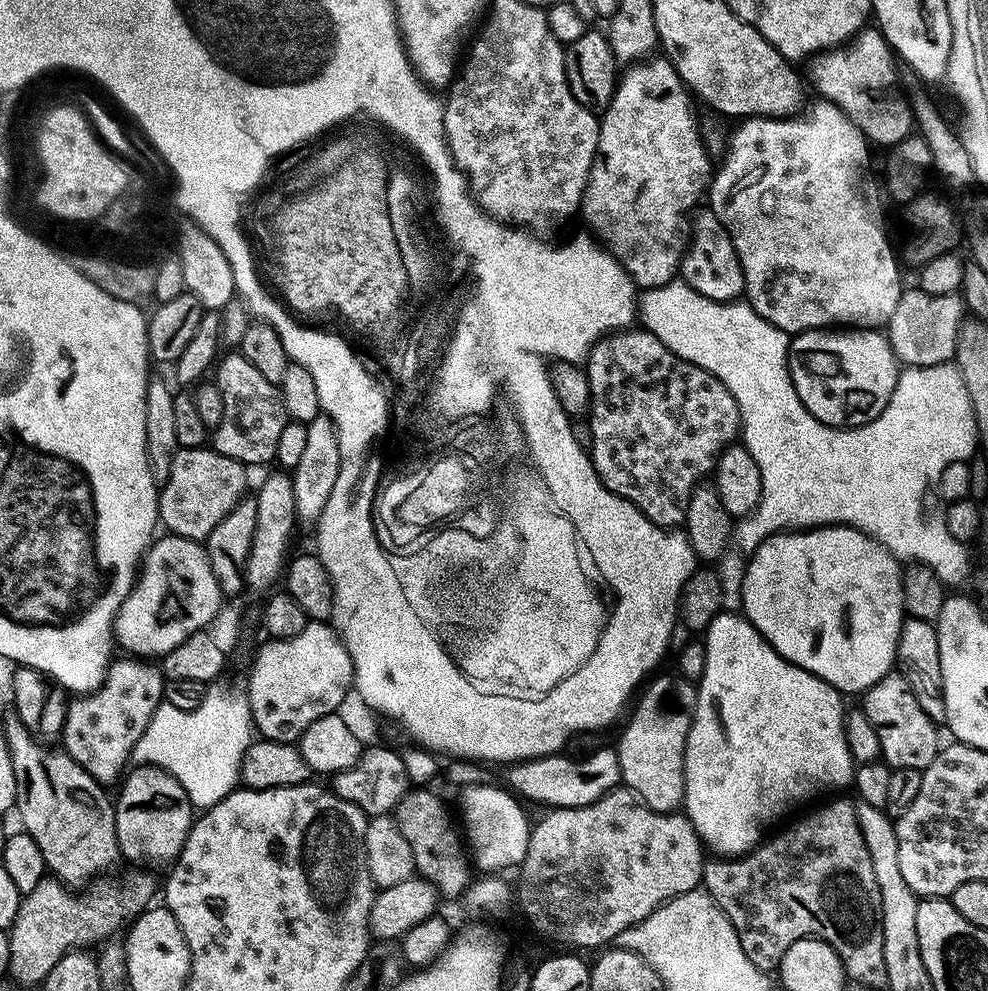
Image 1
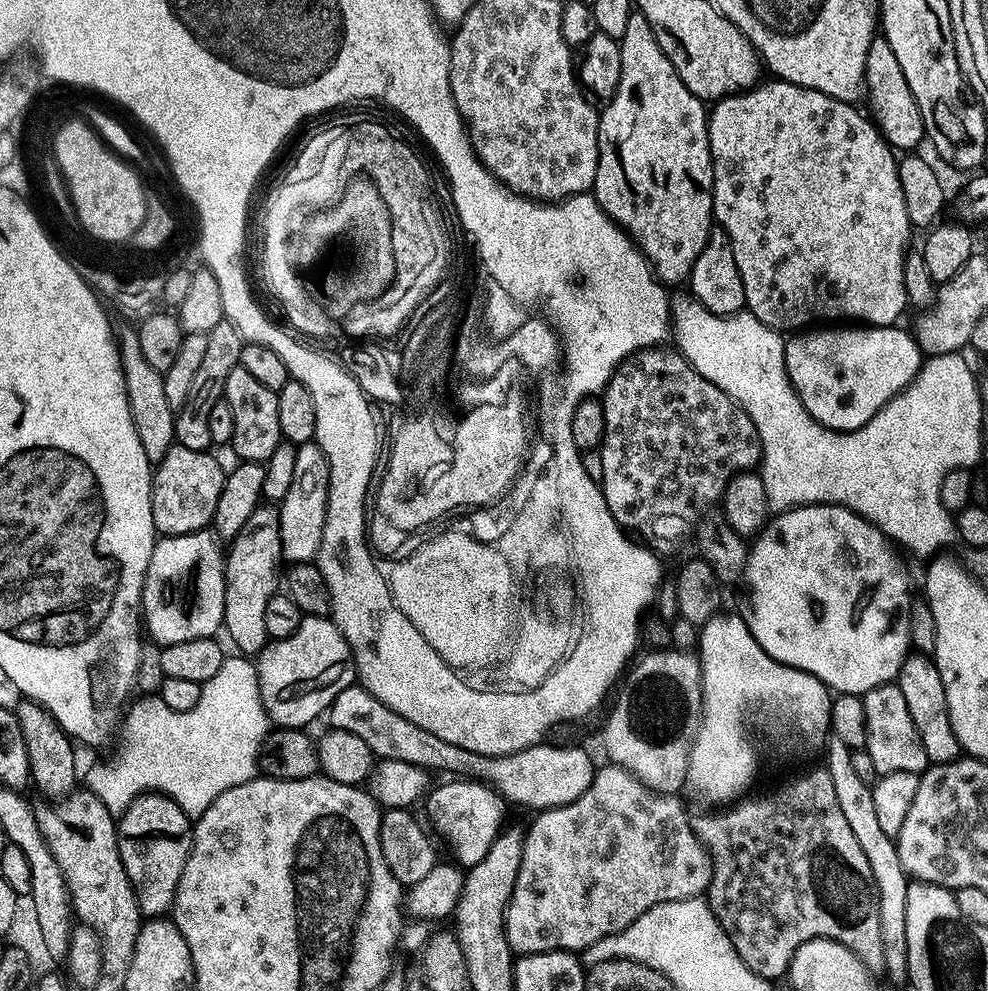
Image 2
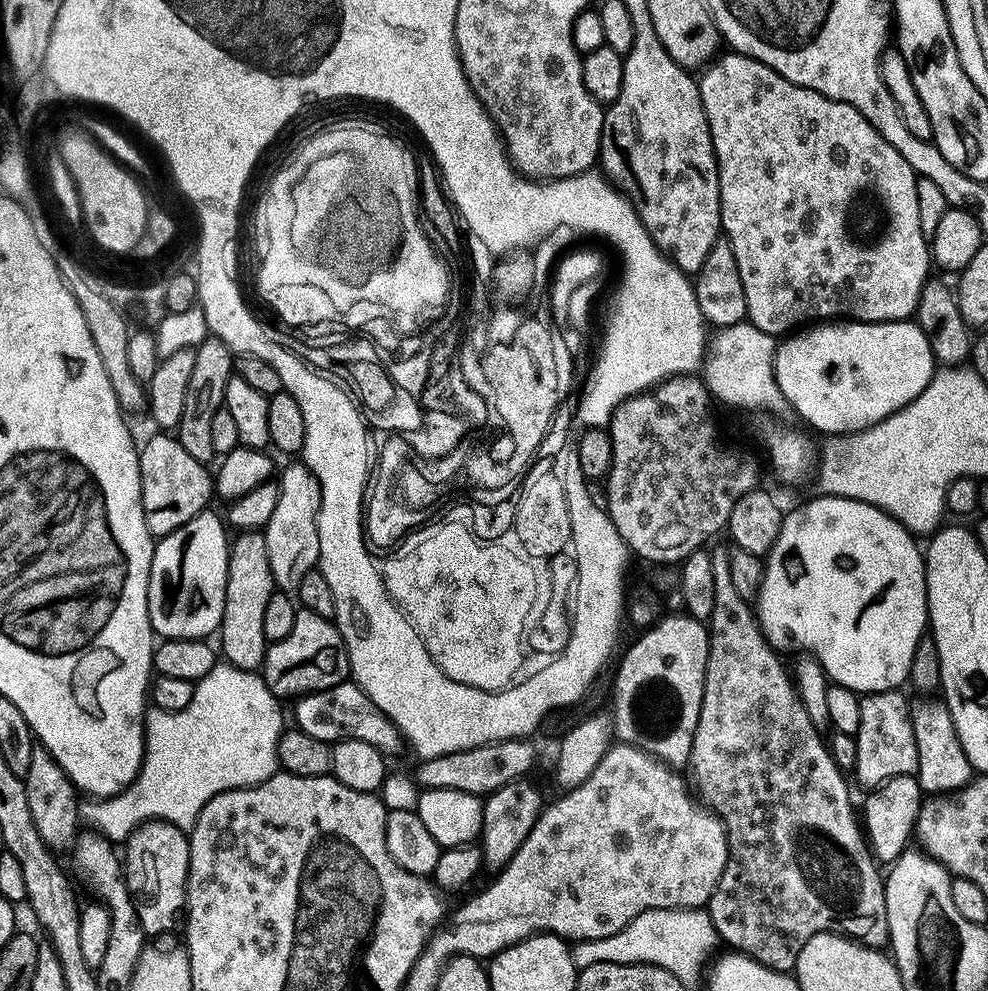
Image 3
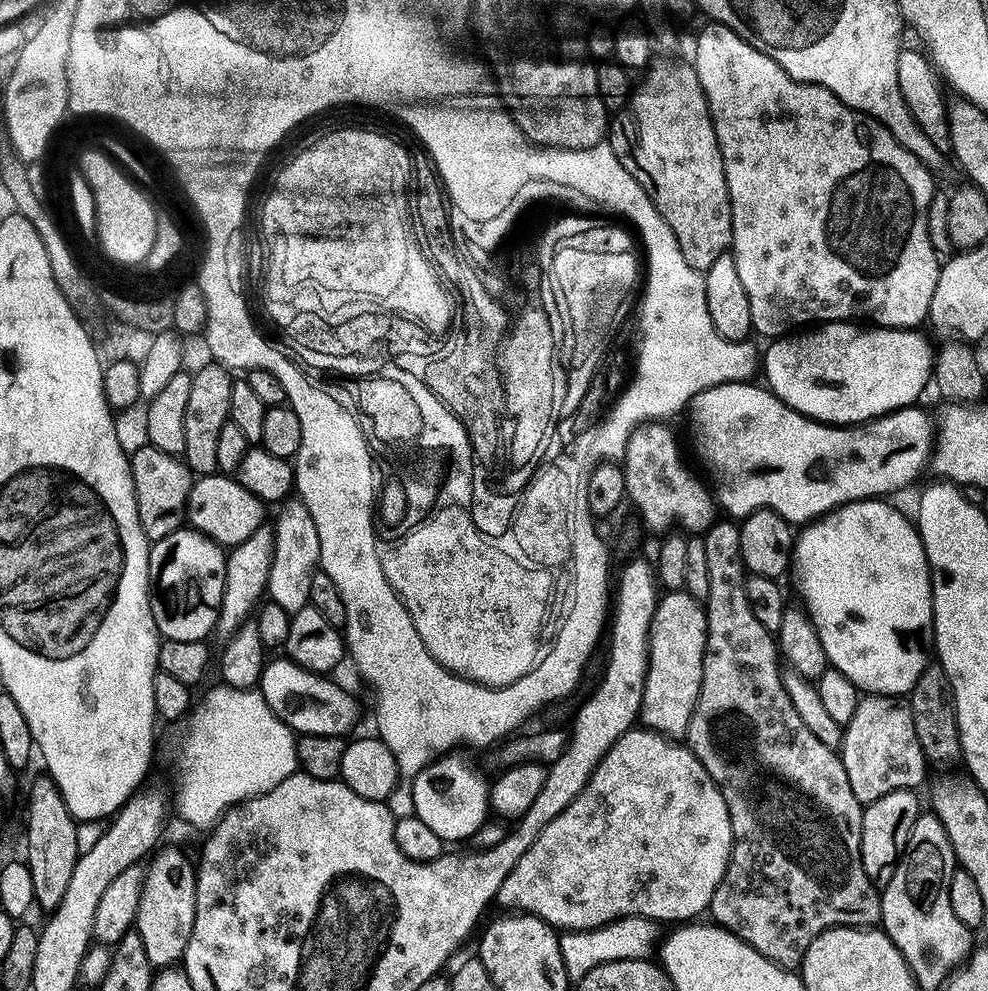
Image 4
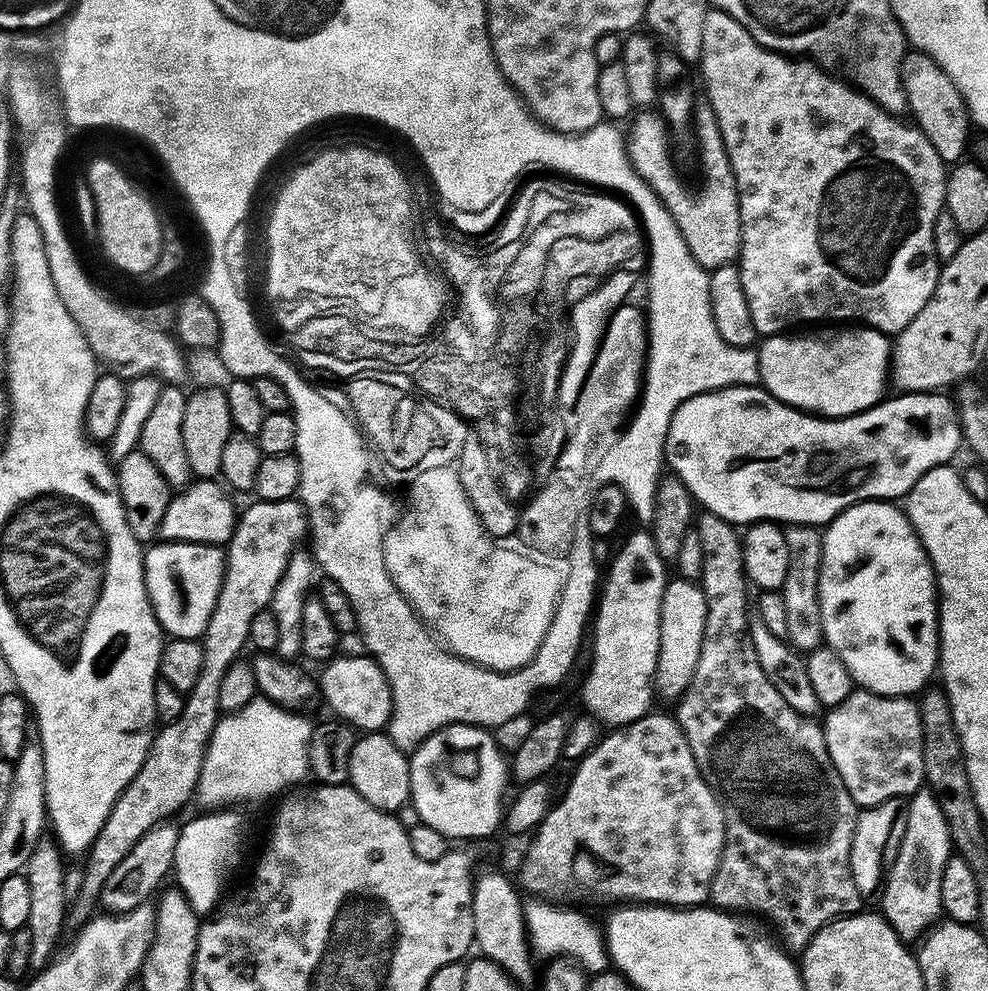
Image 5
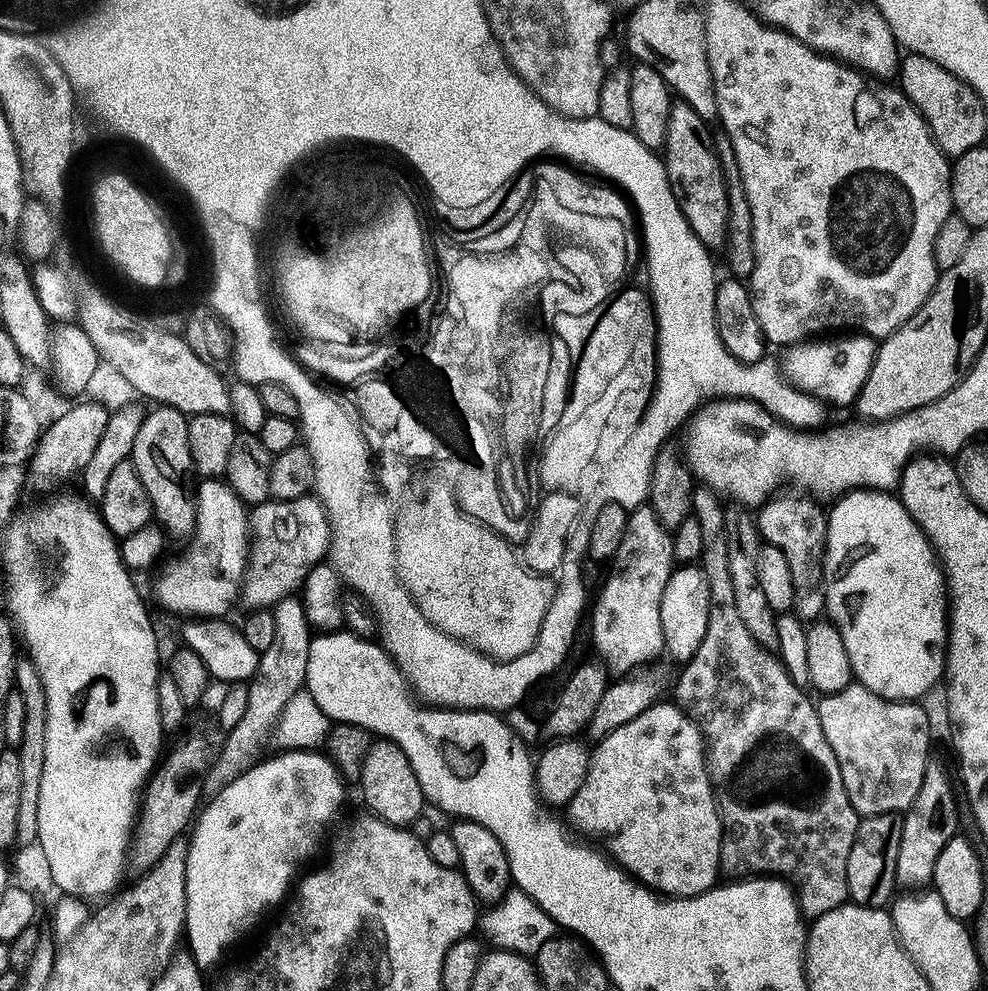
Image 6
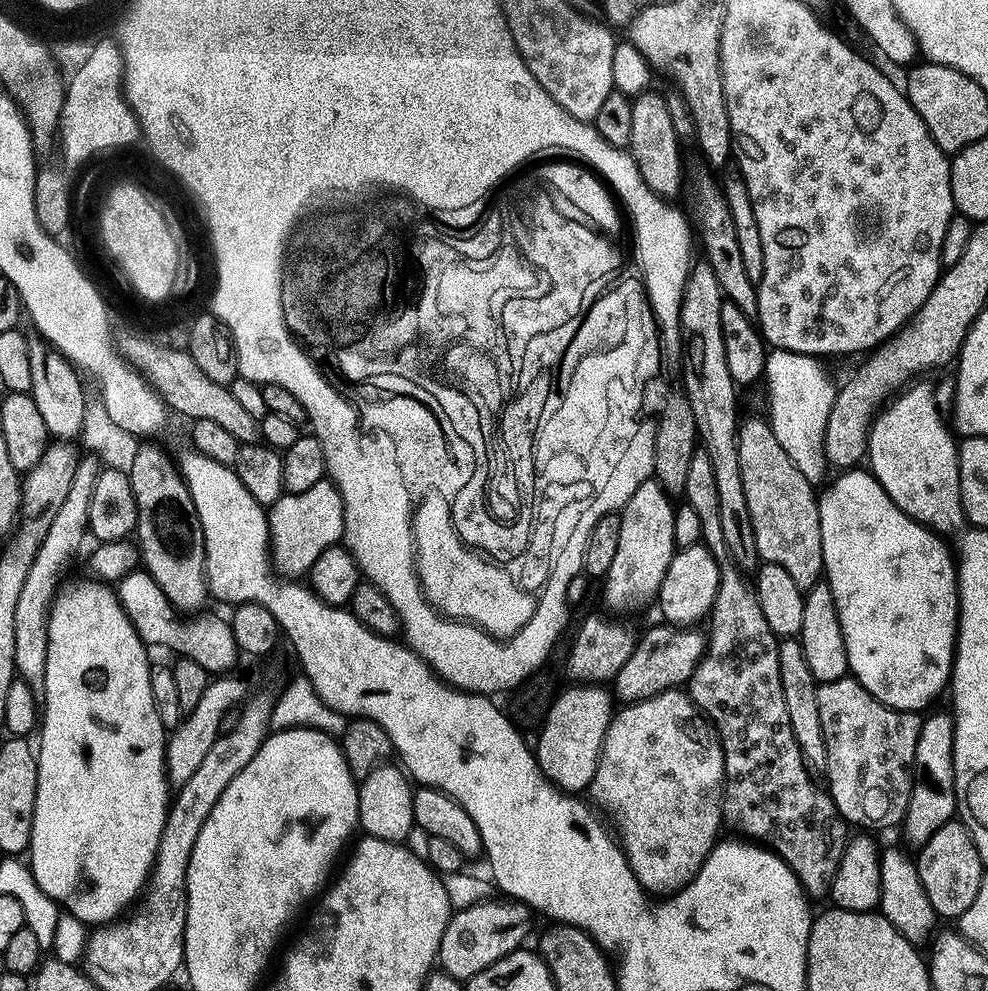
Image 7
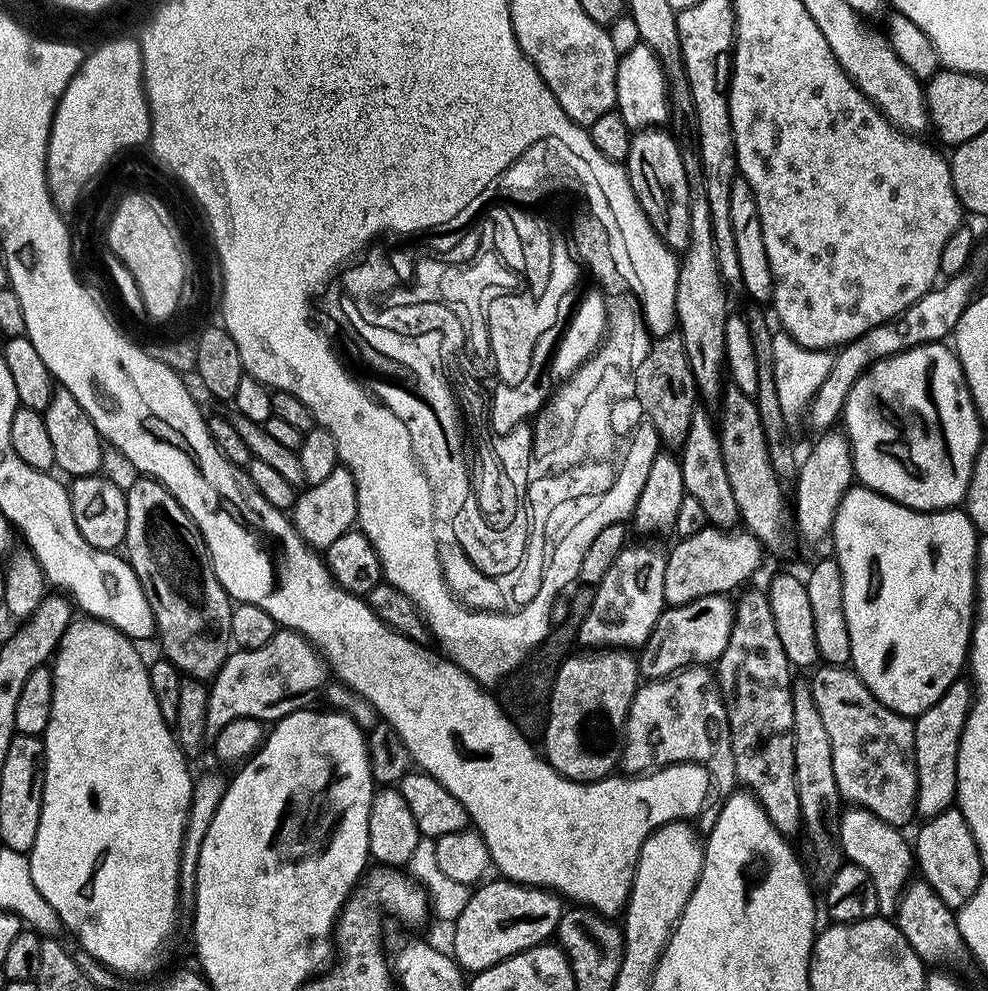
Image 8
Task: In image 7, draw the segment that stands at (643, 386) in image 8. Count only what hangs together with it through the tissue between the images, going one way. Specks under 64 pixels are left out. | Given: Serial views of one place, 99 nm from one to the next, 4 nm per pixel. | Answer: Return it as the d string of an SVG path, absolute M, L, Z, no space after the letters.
M655 376L643 387L642 410L645 415L655 416L656 421L653 477L669 492L669 495L681 495L685 488L690 461L698 450L694 412L690 402L681 389L677 387L675 389L662 379L662 376Z

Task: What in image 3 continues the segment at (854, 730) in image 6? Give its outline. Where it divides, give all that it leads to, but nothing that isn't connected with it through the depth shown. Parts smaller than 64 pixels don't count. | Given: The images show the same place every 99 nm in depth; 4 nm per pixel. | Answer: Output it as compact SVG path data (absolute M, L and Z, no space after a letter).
M900 690L870 692L861 699L862 722L855 735L858 758L854 779L865 784L865 789L878 788L890 778L910 776L919 770L910 701L902 693Z

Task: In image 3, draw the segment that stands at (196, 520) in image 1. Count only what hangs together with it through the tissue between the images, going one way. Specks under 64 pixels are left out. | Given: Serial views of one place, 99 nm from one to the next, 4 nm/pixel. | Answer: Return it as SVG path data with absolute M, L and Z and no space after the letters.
M157 434L150 438L144 448L139 449L140 454L140 489L142 490L142 510L146 518L146 526L159 538L178 530L190 518L194 518L199 512L209 507L208 499L214 496L214 476L208 464L198 462L186 450L182 450L180 441L172 434Z

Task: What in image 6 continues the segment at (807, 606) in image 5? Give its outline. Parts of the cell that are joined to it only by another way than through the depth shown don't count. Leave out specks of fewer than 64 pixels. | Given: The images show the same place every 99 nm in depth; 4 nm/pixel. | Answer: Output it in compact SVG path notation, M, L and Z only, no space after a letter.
M780 490L769 496L759 505L754 519L761 541L782 550L786 563L790 565L794 581L792 611L798 619L811 622L821 619L826 612L824 552L828 549L828 518L825 509L820 509L821 505L811 495L801 494L796 490L788 491L792 492Z

